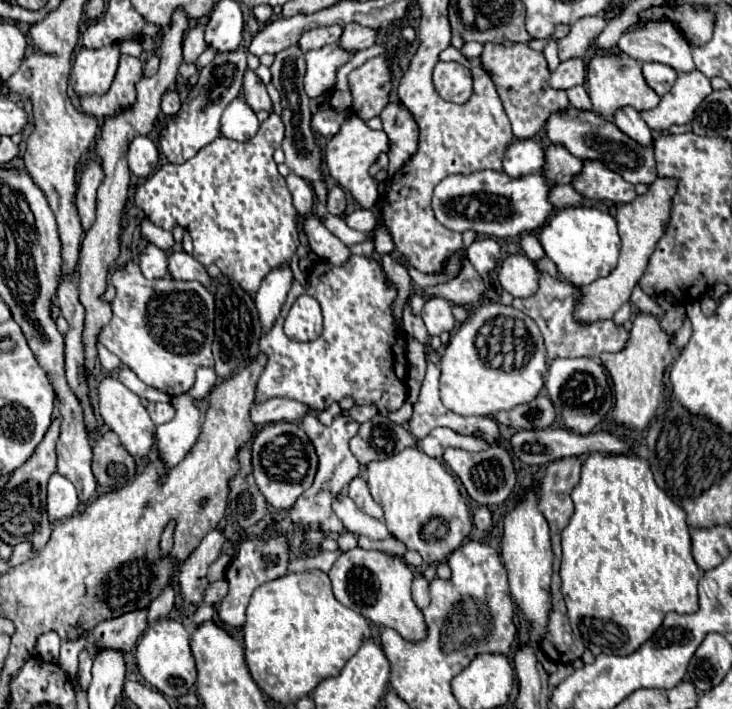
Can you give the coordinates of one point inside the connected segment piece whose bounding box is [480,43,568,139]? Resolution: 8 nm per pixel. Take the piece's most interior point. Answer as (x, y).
(520, 74)

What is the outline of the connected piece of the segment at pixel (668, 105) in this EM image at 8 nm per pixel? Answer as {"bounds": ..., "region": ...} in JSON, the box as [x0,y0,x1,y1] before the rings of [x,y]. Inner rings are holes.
{"bounds":[642,71,712,131],"region":[[[700,71],[680,73],[674,87],[660,99],[658,107],[642,111],[642,119],[654,131],[666,131],[672,125],[686,125],[692,121],[700,101],[712,93],[710,79]]]}

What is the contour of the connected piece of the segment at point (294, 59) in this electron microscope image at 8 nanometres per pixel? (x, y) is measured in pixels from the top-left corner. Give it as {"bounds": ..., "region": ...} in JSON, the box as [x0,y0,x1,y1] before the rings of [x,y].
{"bounds":[270,45,326,221],"region":[[[290,45],[286,47],[284,51],[276,53],[274,55],[274,63],[270,67],[272,71],[272,83],[274,87],[282,93],[282,121],[286,125],[286,137],[282,141],[282,149],[286,153],[286,165],[290,167],[292,173],[300,175],[302,179],[306,179],[316,197],[318,197],[318,207],[316,207],[316,217],[320,221],[324,221],[326,217],[326,183],[322,181],[322,171],[320,171],[320,149],[318,149],[318,143],[316,143],[316,137],[314,133],[310,131],[310,99],[308,95],[304,93],[304,85],[302,85],[302,79],[304,79],[304,51],[298,47],[298,45]]]}

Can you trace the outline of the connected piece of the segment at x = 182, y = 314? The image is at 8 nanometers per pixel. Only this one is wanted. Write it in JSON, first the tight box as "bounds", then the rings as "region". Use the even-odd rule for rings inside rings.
{"bounds":[100,261,214,397],"region":[[[130,261],[122,269],[114,271],[112,285],[116,287],[116,297],[112,299],[112,321],[102,329],[100,343],[114,355],[120,357],[122,365],[130,367],[138,379],[146,385],[156,387],[170,397],[186,393],[194,385],[194,373],[200,367],[212,367],[214,357],[210,351],[214,333],[214,295],[198,281],[178,281],[172,277],[148,281],[140,267]]]}

